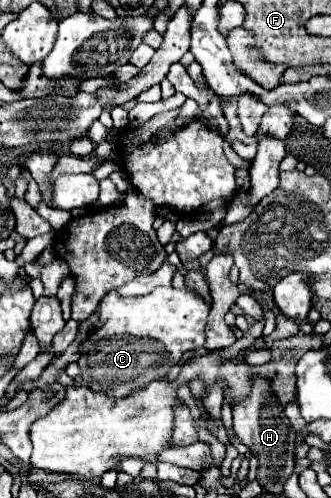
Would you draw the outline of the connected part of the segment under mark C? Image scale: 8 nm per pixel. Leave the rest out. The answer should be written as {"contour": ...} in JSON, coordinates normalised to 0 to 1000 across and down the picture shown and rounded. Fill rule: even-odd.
{"contour":[[[474,576],[462,588],[426,596],[360,596],[347,584],[329,584],[299,608],[299,633],[317,653],[275,669],[275,677],[245,693],[251,713],[239,721],[239,737],[251,745],[251,773],[366,801],[468,761],[505,757],[511,737],[535,733],[553,709],[613,697],[631,620],[637,616],[571,580]]]}

